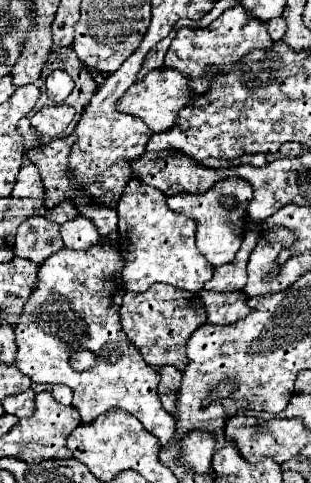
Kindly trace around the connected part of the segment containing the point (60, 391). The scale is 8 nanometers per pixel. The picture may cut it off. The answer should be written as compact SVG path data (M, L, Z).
M54 385L54 387L52 387L52 395L54 395L54 399L58 399L58 403L62 403L62 405L70 405L70 401L72 401L72 391L70 391L70 387L66 387L66 385Z

